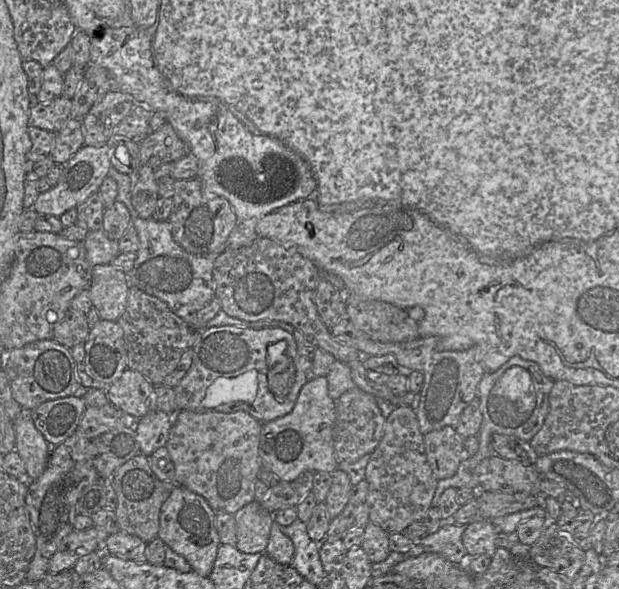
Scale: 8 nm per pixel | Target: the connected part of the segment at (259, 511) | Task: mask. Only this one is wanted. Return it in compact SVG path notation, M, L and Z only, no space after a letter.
M253 500L233 516L236 522L235 547L243 553L264 553L269 541L273 515Z

